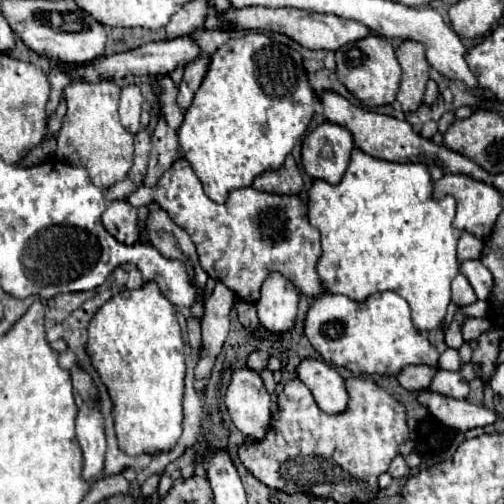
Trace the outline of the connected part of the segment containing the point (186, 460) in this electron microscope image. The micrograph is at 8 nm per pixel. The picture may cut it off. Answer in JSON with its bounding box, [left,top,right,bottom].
[158,449,196,499]

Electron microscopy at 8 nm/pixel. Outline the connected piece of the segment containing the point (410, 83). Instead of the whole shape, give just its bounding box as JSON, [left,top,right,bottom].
[392,41,430,115]

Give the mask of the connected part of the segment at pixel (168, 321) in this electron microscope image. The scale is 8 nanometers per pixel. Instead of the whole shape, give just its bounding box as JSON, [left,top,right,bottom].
[84,283,186,457]

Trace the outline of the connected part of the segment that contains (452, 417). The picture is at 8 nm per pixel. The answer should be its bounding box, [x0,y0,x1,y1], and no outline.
[414,389,496,433]

